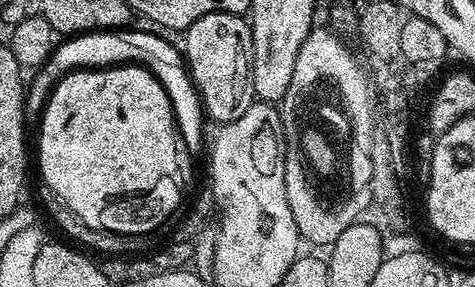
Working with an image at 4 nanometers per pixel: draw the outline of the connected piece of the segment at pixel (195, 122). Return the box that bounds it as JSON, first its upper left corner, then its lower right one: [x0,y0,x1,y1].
[25,29,205,153]

